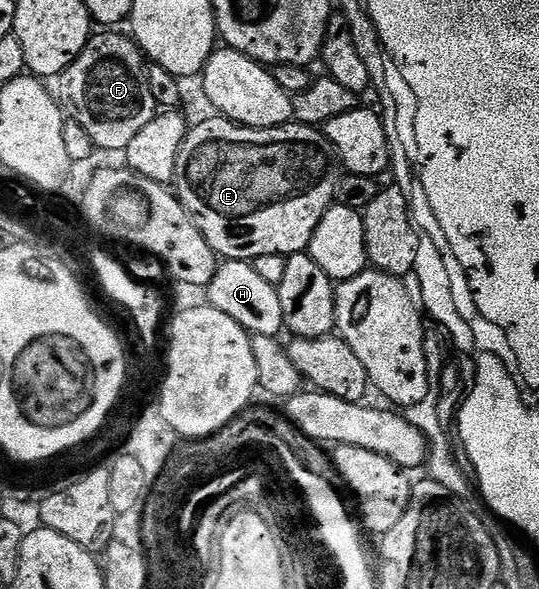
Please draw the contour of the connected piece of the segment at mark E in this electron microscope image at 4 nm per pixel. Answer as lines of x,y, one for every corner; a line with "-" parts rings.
224,117
205,119
188,128
179,149
175,194
186,213
203,233
207,245
225,261
251,261
267,253
286,257
300,255
306,250
323,217
335,203
339,174
337,150
325,136
324,130
305,127
296,121
282,127
243,127

